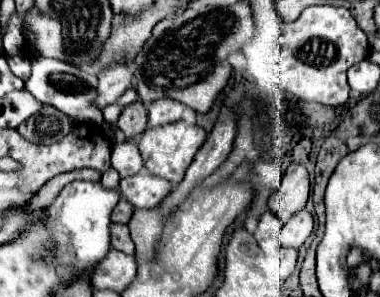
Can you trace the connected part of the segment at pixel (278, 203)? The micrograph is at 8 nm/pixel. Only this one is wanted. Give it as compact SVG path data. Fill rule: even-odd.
M291 164L285 170L281 188L269 198L269 208L281 222L287 222L293 214L305 208L307 198L309 198L307 168L301 164Z

